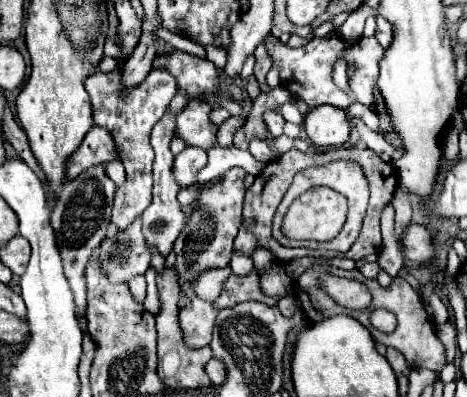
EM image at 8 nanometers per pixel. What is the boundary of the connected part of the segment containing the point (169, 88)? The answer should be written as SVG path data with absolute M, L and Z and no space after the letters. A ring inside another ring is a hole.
M118 66L114 72L96 72L84 80L84 86L90 94L94 124L106 128L112 134L118 158L126 168L126 180L124 184L116 186L112 204L112 222L120 226L120 230L124 230L150 206L154 162L154 150L150 146L150 128L164 116L170 100L176 94L176 84L170 72L166 72L164 68L152 68L142 84L130 90L122 90L120 74L122 66Z

